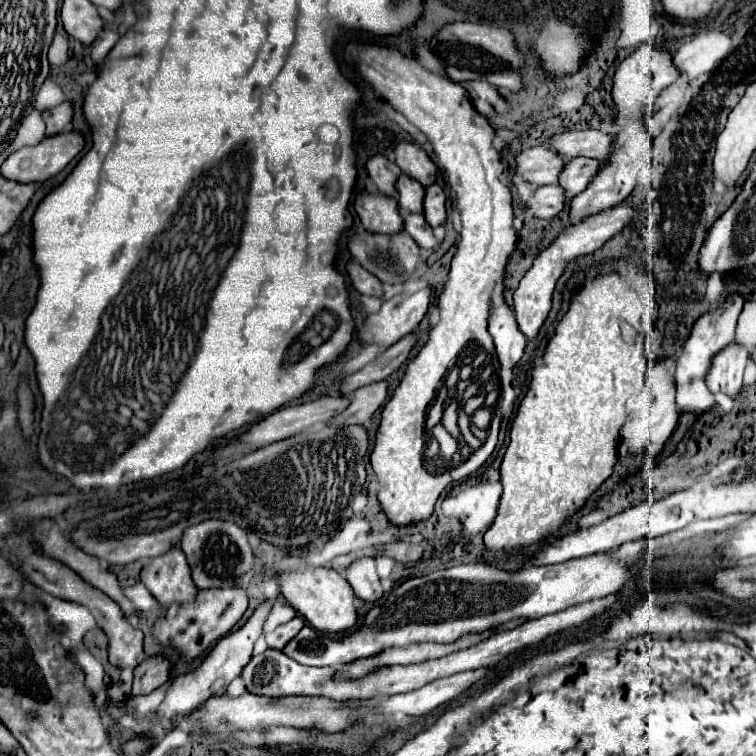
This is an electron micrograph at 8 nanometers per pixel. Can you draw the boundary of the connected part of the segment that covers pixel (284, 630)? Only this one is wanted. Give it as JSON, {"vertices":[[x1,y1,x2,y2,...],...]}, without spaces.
{"vertices":[[294,617,292,621,276,627,272,633,266,633,266,643,270,649,284,649,284,645,300,633,300,629,304,627,304,619,302,617]]}

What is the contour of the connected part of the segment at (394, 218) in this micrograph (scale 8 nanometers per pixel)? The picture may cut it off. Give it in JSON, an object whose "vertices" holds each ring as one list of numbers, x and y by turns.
{"vertices":[[362,193,354,201,354,209,364,229,370,233,394,235,404,231,400,207,392,197,374,197,370,193]]}

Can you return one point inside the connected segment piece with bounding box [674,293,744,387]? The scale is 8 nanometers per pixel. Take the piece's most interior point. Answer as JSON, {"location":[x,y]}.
{"location":[714,330]}

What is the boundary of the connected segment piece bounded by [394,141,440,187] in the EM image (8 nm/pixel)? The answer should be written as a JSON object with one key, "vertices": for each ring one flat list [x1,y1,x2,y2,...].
{"vertices":[[402,141,394,149,394,153,396,153,396,165,402,169,404,175,420,181,424,187,436,183,440,169,420,145]]}

